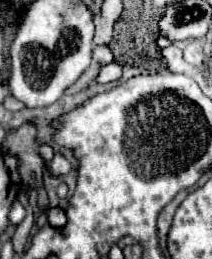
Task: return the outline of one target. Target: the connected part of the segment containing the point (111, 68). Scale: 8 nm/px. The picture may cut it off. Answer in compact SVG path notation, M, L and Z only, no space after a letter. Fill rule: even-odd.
M110 62L110 64L106 64L102 70L100 70L100 74L98 74L98 82L100 84L106 84L106 82L116 82L116 80L120 80L120 76L122 76L122 66L120 64L116 64L116 62Z

